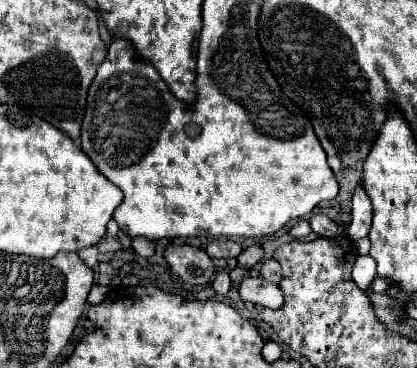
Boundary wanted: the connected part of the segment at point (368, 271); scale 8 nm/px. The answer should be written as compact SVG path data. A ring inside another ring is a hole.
M358 256L354 269L352 269L352 279L354 283L362 289L368 291L370 289L370 281L376 277L376 263L370 256Z

